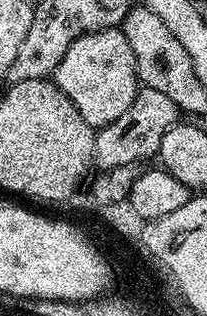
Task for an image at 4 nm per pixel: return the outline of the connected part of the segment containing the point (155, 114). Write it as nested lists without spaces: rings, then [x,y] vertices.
[[[142,86],[138,95],[132,100],[128,112],[120,116],[120,120],[112,120],[112,124],[101,127],[94,136],[94,166],[102,172],[109,172],[121,166],[133,167],[134,162],[142,162],[145,158],[153,159],[160,148],[160,140],[164,140],[164,132],[180,121],[180,111],[176,104],[164,92],[156,92],[156,88]]]

